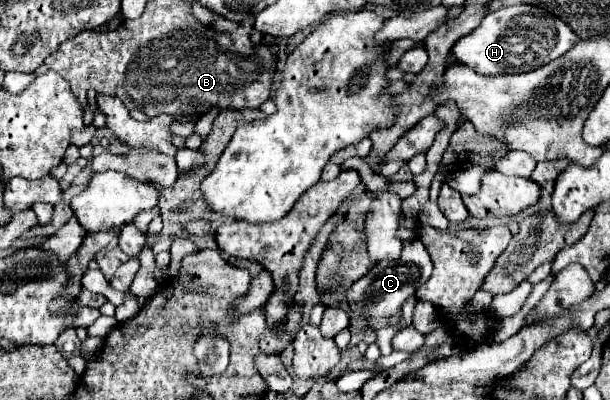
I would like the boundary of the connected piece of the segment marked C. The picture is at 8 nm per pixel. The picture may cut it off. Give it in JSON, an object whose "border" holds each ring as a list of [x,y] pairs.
{"border":[[[419,239],[403,241],[403,253],[397,261],[379,261],[365,277],[361,277],[357,283],[353,283],[347,301],[349,301],[349,317],[351,325],[363,331],[373,329],[383,319],[389,319],[389,309],[401,309],[403,303],[415,295],[415,289],[423,285],[431,277],[431,257],[425,249],[425,245]]]}

